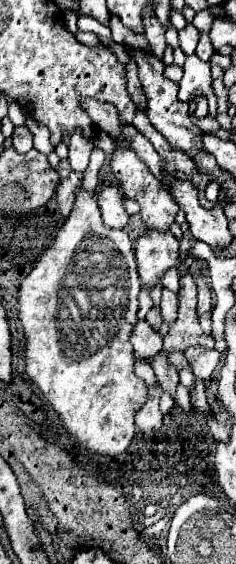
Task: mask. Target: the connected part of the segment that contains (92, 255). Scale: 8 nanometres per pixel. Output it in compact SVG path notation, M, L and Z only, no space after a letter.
M79 188L79 192L75 194L75 206L73 206L69 218L65 220L65 224L59 228L59 232L57 232L57 236L53 240L53 246L43 252L41 260L23 278L21 288L19 288L19 320L23 322L25 338L27 338L27 374L29 374L29 378L39 386L39 390L51 402L51 406L55 408L55 412L61 416L63 426L75 436L77 444L89 448L95 454L103 454L103 456L111 456L111 458L123 454L127 450L127 446L131 444L131 440L135 436L135 414L143 406L145 394L147 394L145 382L133 374L133 360L135 358L133 358L133 346L129 342L131 330L133 330L133 326L137 322L137 310L139 310L137 296L139 296L139 290L141 290L141 280L137 276L133 242L129 240L129 236L127 236L125 230L105 228L105 224L101 220L101 210L99 210L95 192L87 192L83 188Z

